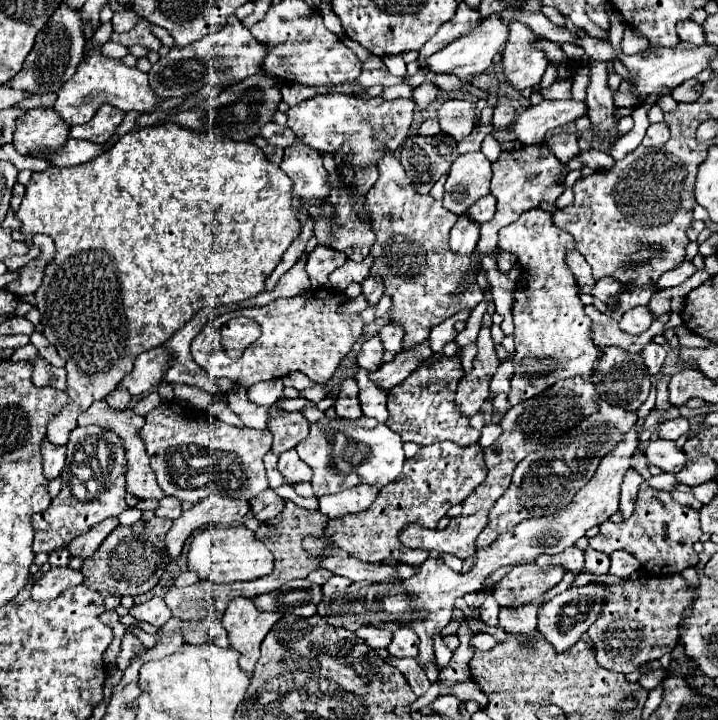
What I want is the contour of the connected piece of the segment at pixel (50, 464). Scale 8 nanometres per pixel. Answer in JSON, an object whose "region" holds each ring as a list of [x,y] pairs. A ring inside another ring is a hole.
{"region":[[[47,439],[41,443],[41,453],[43,453],[43,469],[47,479],[55,479],[61,475],[61,469],[65,465],[65,445],[57,447],[51,445]]]}

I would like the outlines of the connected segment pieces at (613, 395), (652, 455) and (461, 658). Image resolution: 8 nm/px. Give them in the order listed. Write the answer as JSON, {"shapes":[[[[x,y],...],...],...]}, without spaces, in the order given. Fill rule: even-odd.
{"shapes":[[[[619,347],[603,349],[603,353],[595,363],[593,375],[595,375],[595,387],[599,397],[613,401],[629,411],[637,411],[645,403],[651,389],[651,375],[647,373],[641,353],[627,353],[625,349],[619,349]]],[[[665,439],[649,441],[645,449],[645,457],[649,463],[657,465],[665,473],[679,473],[679,469],[683,469],[683,465],[687,463],[683,449],[679,449],[677,443],[665,441]]],[[[465,620],[461,622],[458,634],[460,645],[453,654],[445,670],[439,673],[439,680],[445,685],[440,695],[452,694],[455,684],[470,680],[468,663],[473,657],[470,646],[473,634]]]]}

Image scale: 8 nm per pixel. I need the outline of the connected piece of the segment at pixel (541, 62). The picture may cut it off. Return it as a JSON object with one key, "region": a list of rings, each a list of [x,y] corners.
{"region":[[[519,21],[509,25],[509,41],[503,53],[503,67],[511,85],[519,91],[539,85],[549,65],[547,55],[535,45],[537,39],[539,35],[535,35],[529,25]]]}

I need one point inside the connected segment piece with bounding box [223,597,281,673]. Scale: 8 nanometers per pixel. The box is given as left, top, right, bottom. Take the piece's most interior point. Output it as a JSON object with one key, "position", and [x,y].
{"position":[246,626]}

